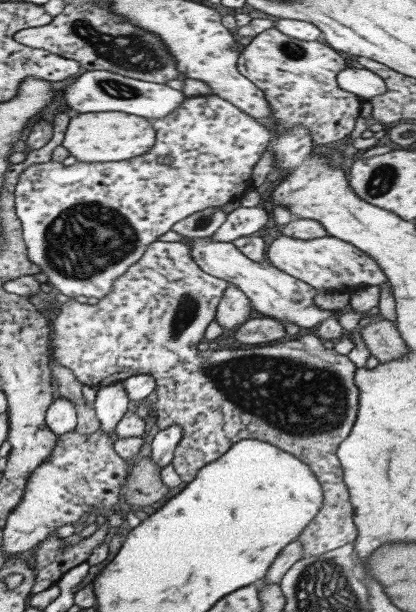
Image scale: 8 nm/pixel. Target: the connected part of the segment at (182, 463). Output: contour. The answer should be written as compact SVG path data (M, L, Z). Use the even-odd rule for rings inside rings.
M153 240L147 245L145 252L141 257L132 263L123 275L119 275L114 279L111 284L110 290L102 297L98 299L98 302L94 305L87 304L85 300L69 299L67 302L60 305L54 318L50 318L51 332L50 332L50 351L53 356L54 362L60 366L66 367L72 371L77 381L81 384L99 386L99 385L111 385L115 382L122 382L126 377L137 374L147 374L153 377L156 389L156 401L155 401L155 413L156 413L156 426L157 429L162 430L164 427L175 424L180 427L182 431L182 438L177 443L174 450L174 455L170 465L177 473L181 482L186 484L191 482L197 471L205 465L215 461L218 457L221 457L223 453L226 453L229 448L240 439L258 439L263 440L265 443L270 443L275 447L278 447L280 451L285 451L289 455L295 456L295 459L299 459L299 462L303 463L312 475L315 475L317 483L321 485L321 491L323 501L319 512L313 516L311 522L303 528L303 531L296 537L295 540L302 543L302 557L319 555L326 551L331 551L336 547L351 543L357 535L357 530L352 521L353 508L349 501L349 494L347 487L342 481L342 469L336 456L336 450L339 443L347 437L354 419L356 418L358 408L358 389L354 384L354 371L355 365L349 360L347 356L339 355L335 350L326 349L323 346L323 340L318 338L313 332L310 334L304 334L303 336L288 340L283 343L277 343L275 345L259 345L251 346L250 348L243 349L239 347L239 357L233 357L233 365L217 364L214 365L215 371L209 371L209 367L213 365L211 361L206 361L199 356L199 350L196 345L203 340L203 331L209 322L214 319L217 304L223 295L224 289L227 283L223 279L217 279L210 276L208 273L201 271L197 264L191 259L191 248L189 244L183 244L181 242L163 242Z

